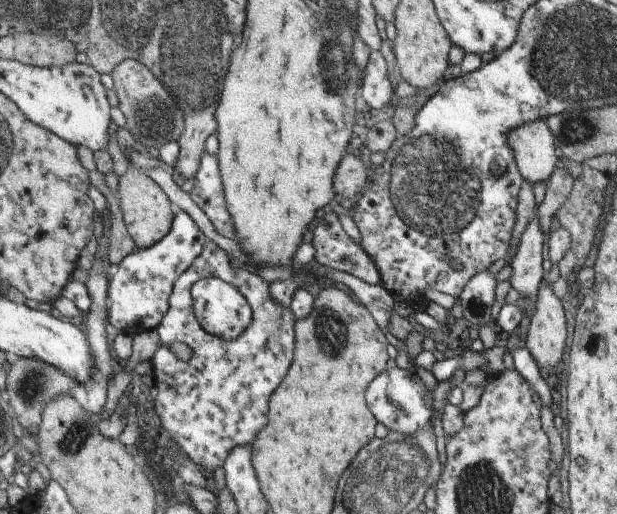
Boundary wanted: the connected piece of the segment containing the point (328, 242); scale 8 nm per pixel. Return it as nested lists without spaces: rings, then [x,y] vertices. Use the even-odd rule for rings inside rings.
[[[338,211],[321,214],[312,241],[316,247],[313,259],[319,264],[331,267],[333,270],[352,273],[370,284],[379,285],[383,283],[376,261],[364,250],[361,244],[357,245],[351,237],[347,236],[337,215]]]

